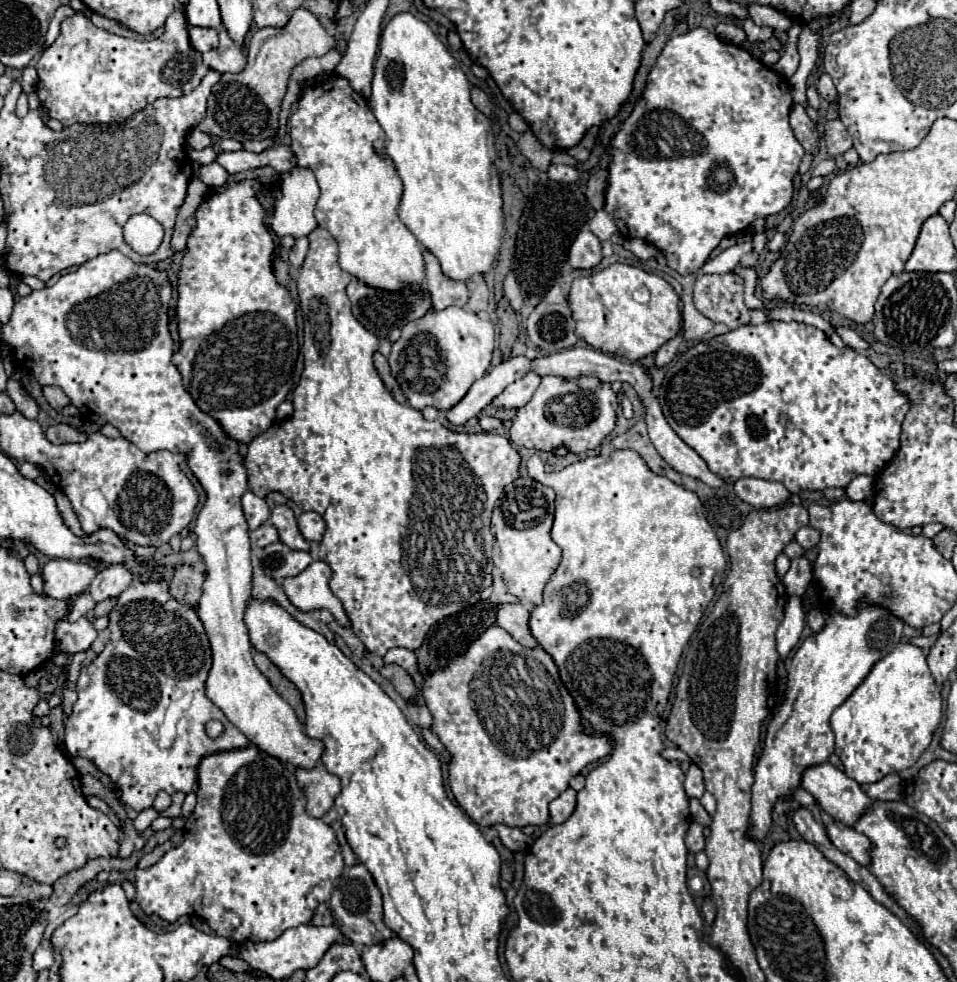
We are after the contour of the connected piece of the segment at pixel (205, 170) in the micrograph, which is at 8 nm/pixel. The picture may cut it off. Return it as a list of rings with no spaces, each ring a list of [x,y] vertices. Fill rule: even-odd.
[[[214,161],[214,163],[210,163],[210,165],[200,167],[200,171],[196,173],[196,177],[198,177],[200,181],[204,181],[208,187],[220,189],[220,187],[224,187],[224,183],[228,183],[228,177],[230,177],[230,175]]]

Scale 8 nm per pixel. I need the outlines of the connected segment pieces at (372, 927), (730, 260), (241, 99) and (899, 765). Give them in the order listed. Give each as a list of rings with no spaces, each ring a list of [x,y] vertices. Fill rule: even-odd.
[[[362,863],[346,867],[340,875],[330,897],[330,913],[334,925],[356,945],[376,945],[394,937],[394,931],[382,921],[382,893]]]
[[[752,240],[728,247],[726,251],[722,251],[720,255],[708,259],[698,273],[724,273],[724,271],[732,271],[736,265],[740,263],[741,258],[748,252],[752,251]]]
[[[296,9],[292,19],[288,21],[288,25],[274,29],[274,27],[264,27],[252,33],[250,43],[248,43],[248,65],[242,73],[224,73],[220,77],[220,81],[212,87],[212,95],[208,97],[208,107],[204,113],[204,119],[192,127],[198,131],[204,131],[208,135],[214,137],[232,137],[236,141],[262,141],[268,137],[276,135],[278,129],[278,113],[280,113],[280,105],[282,105],[282,97],[286,93],[286,85],[290,79],[292,69],[304,61],[306,57],[322,57],[324,53],[328,53],[334,47],[334,37],[326,33],[326,29],[318,23],[318,19],[306,11],[306,9]]]
[[[900,643],[832,713],[830,725],[836,735],[836,755],[842,759],[846,775],[858,783],[876,783],[890,773],[912,767],[930,745],[940,719],[940,687],[928,671],[926,653],[912,643]]]

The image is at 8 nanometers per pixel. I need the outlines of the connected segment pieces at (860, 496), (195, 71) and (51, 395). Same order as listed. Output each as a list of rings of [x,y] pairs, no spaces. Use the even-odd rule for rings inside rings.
[[[860,475],[846,487],[846,495],[852,501],[866,501],[872,495],[872,489],[874,489],[874,477]]]
[[[180,11],[172,13],[166,21],[164,35],[152,41],[124,39],[94,27],[92,21],[82,15],[74,15],[62,21],[58,39],[42,53],[40,61],[36,63],[36,93],[42,105],[50,111],[50,117],[58,119],[64,127],[70,127],[74,123],[122,123],[160,97],[184,97],[194,91],[202,77],[208,73],[208,67],[204,67],[200,59],[202,55],[188,43],[186,17]]]
[[[44,387],[44,397],[56,411],[70,405],[70,399],[66,397],[66,393],[60,387]]]

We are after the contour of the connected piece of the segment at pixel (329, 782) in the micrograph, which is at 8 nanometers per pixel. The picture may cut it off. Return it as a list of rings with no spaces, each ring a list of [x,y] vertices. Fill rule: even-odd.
[[[322,763],[314,769],[296,769],[296,779],[306,795],[306,811],[312,817],[322,817],[340,793],[340,779],[326,771]]]

